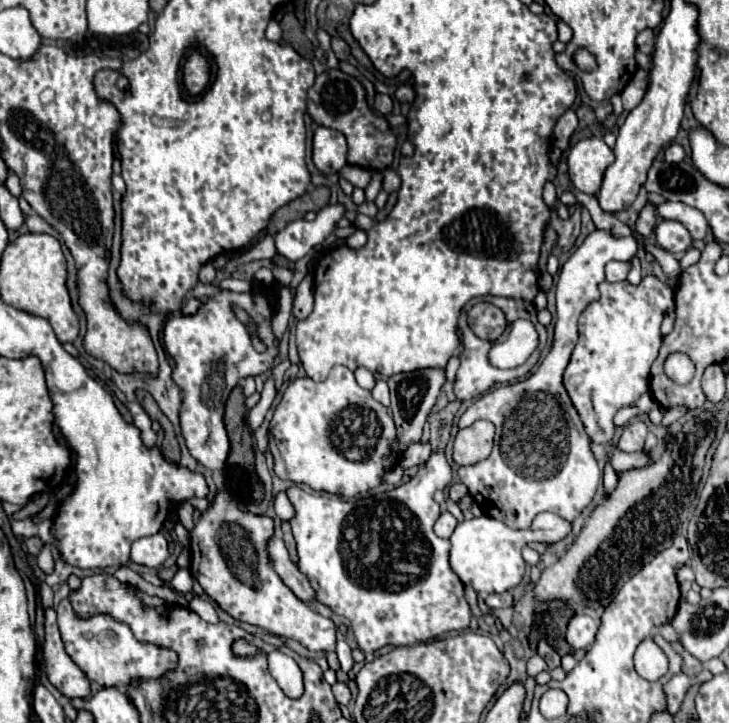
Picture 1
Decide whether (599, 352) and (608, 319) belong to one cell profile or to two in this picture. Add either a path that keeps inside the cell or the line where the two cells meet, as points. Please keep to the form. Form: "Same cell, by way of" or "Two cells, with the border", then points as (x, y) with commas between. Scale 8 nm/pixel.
Same cell, by way of (603, 335)

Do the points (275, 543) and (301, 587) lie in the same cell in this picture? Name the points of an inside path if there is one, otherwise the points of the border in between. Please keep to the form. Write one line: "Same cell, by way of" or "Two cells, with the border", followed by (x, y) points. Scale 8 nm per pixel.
Same cell, by way of (298, 587)

